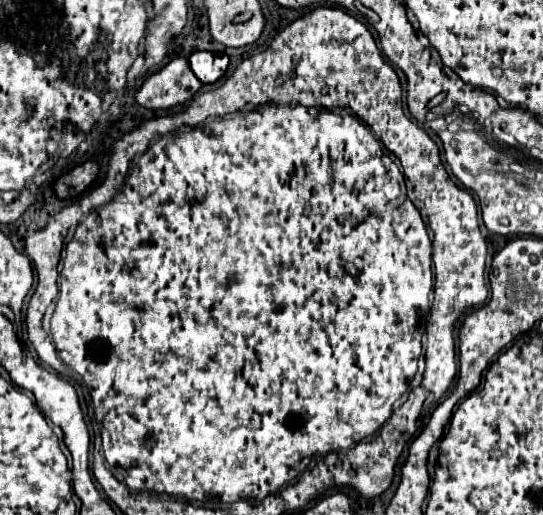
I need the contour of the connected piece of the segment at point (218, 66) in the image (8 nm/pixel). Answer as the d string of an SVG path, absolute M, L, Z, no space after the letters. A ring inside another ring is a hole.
M193 52L187 60L189 60L193 74L203 84L217 82L229 66L229 56L227 54L215 54L215 52Z

